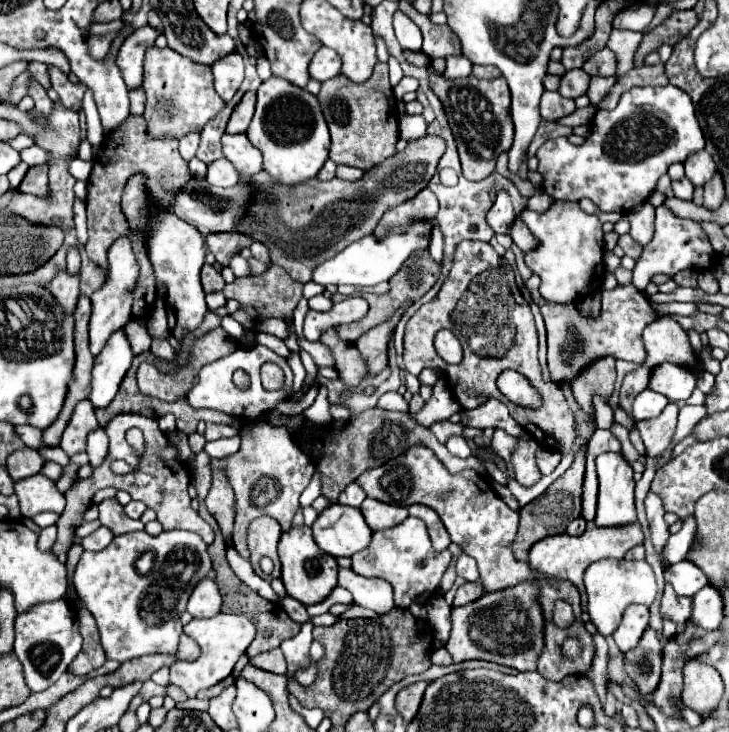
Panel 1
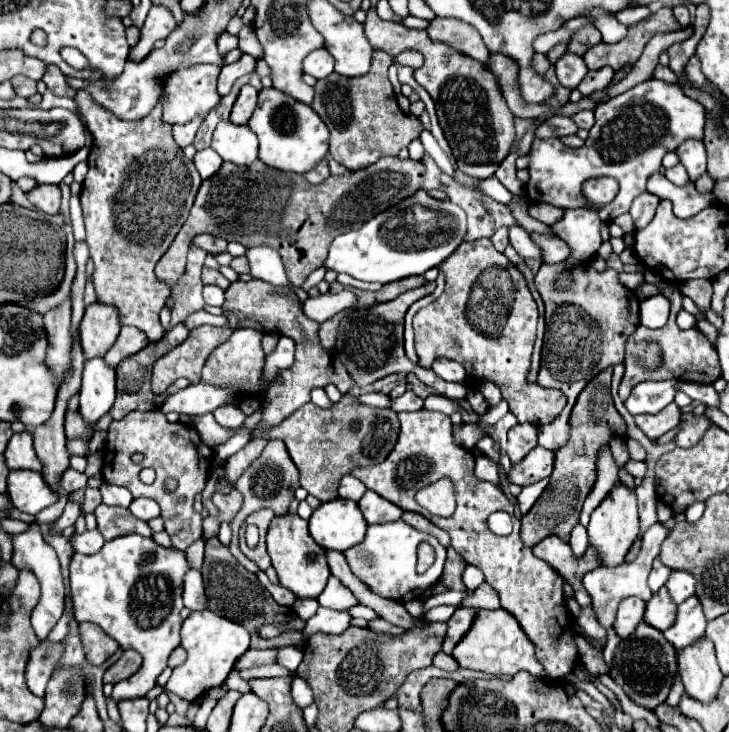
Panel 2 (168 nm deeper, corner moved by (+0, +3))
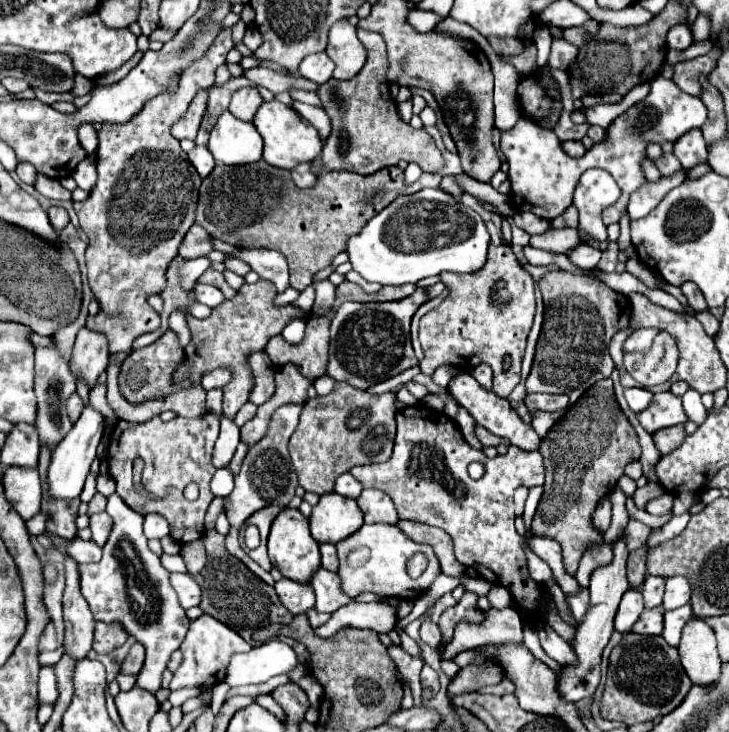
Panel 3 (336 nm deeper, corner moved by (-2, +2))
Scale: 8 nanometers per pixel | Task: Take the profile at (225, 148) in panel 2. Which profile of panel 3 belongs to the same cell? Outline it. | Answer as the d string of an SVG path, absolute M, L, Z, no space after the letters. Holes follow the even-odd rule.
M226 110L210 132L208 150L218 164L252 164L262 158L262 136L252 122L238 120Z

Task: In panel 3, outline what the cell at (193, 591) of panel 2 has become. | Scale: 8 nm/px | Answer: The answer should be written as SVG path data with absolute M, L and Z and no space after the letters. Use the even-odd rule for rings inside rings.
M170 574L170 584L178 594L178 602L182 608L192 608L200 604L200 586L196 586L190 574Z

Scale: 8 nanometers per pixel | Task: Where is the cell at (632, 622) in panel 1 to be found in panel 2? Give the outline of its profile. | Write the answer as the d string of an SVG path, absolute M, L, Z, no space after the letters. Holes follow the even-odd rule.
M628 597L622 601L622 605L618 607L618 615L614 621L614 631L620 639L626 639L628 635L634 633L634 629L638 627L638 623L642 623L644 619L644 611L646 611L646 603L638 597Z

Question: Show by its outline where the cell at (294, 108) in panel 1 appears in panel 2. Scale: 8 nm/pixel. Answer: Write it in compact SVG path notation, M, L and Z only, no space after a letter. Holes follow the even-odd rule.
M274 87L260 91L258 107L248 121L248 127L256 133L260 141L260 161L280 171L306 173L328 153L330 133L320 121L318 113L310 105L296 101L288 93L282 93Z

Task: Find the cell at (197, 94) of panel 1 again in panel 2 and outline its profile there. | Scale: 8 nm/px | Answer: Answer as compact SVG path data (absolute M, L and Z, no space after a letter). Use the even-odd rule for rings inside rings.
M192 65L186 69L178 69L174 73L168 73L162 77L162 121L170 125L184 125L196 117L206 117L210 109L214 109L220 101L220 95L216 93L216 79L218 79L220 67L218 65Z

